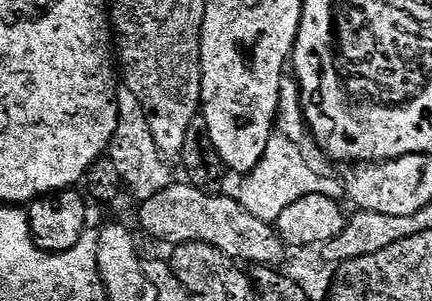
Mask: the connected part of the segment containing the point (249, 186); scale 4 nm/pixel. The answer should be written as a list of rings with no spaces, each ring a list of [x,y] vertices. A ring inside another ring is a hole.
[[[281,134],[271,135],[265,146],[264,155],[256,168],[250,170],[239,182],[236,197],[248,215],[267,222],[277,223],[278,218],[288,206],[308,195],[325,195],[337,202],[346,198],[346,185],[341,179],[326,178],[312,170],[304,158],[302,148]]]

